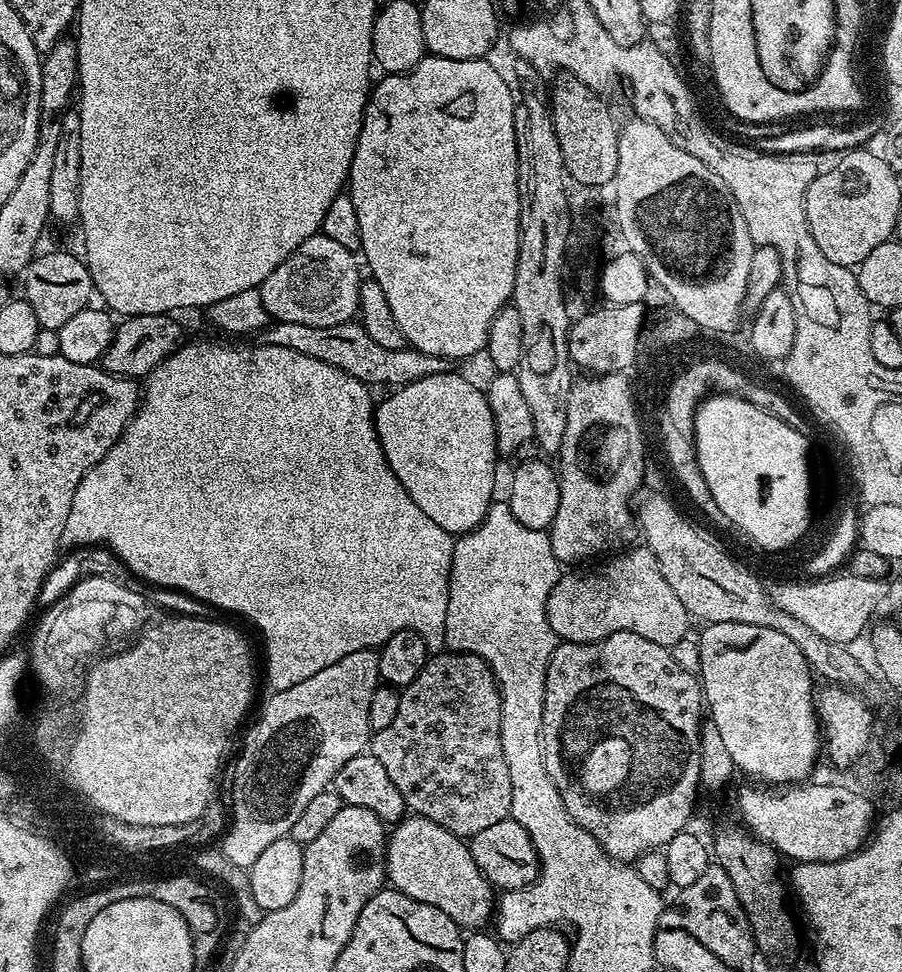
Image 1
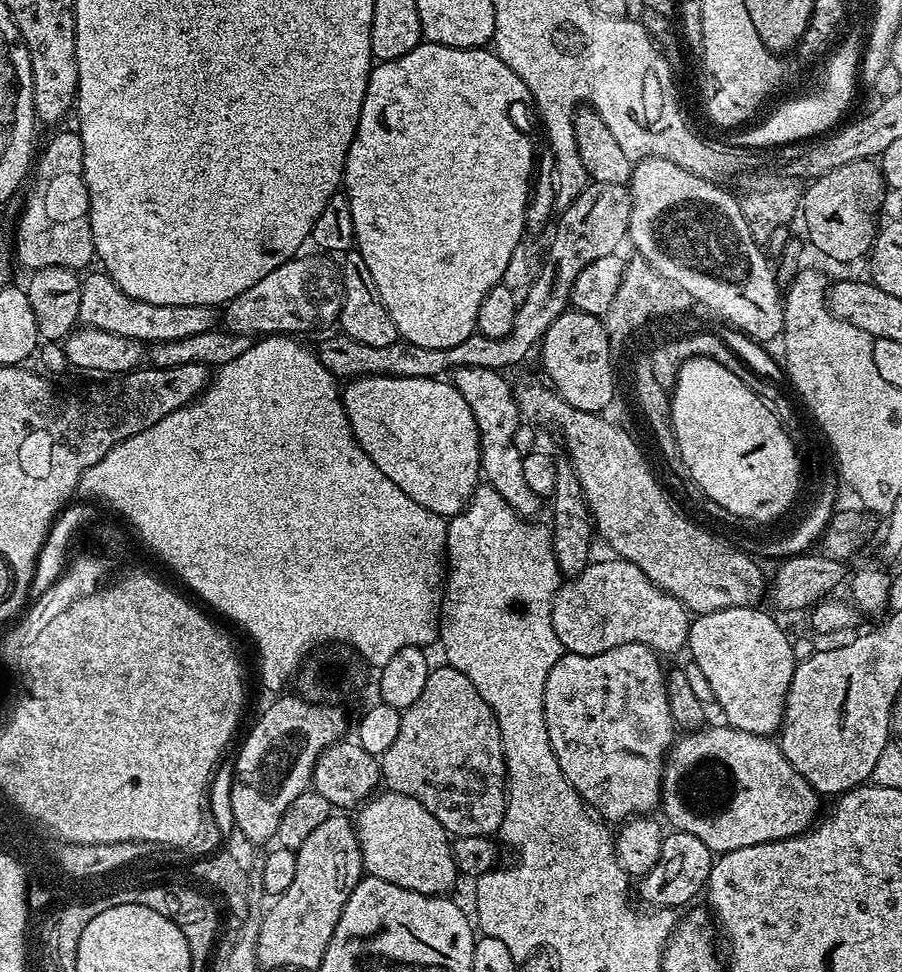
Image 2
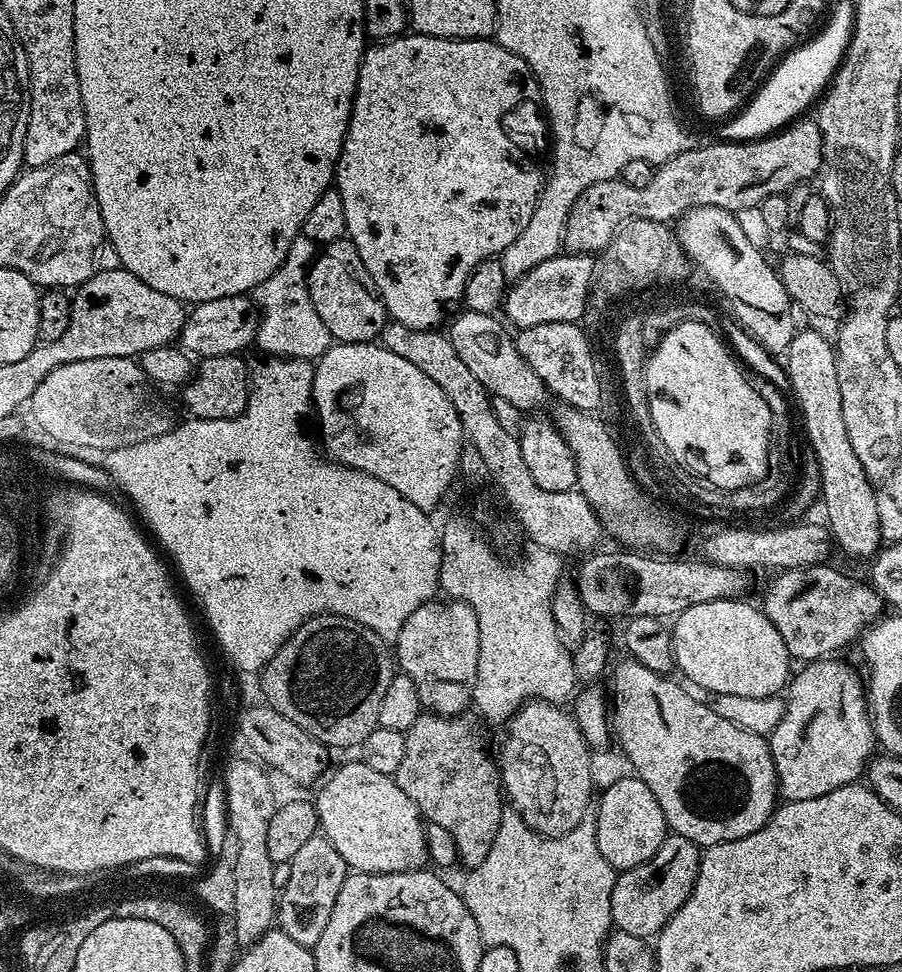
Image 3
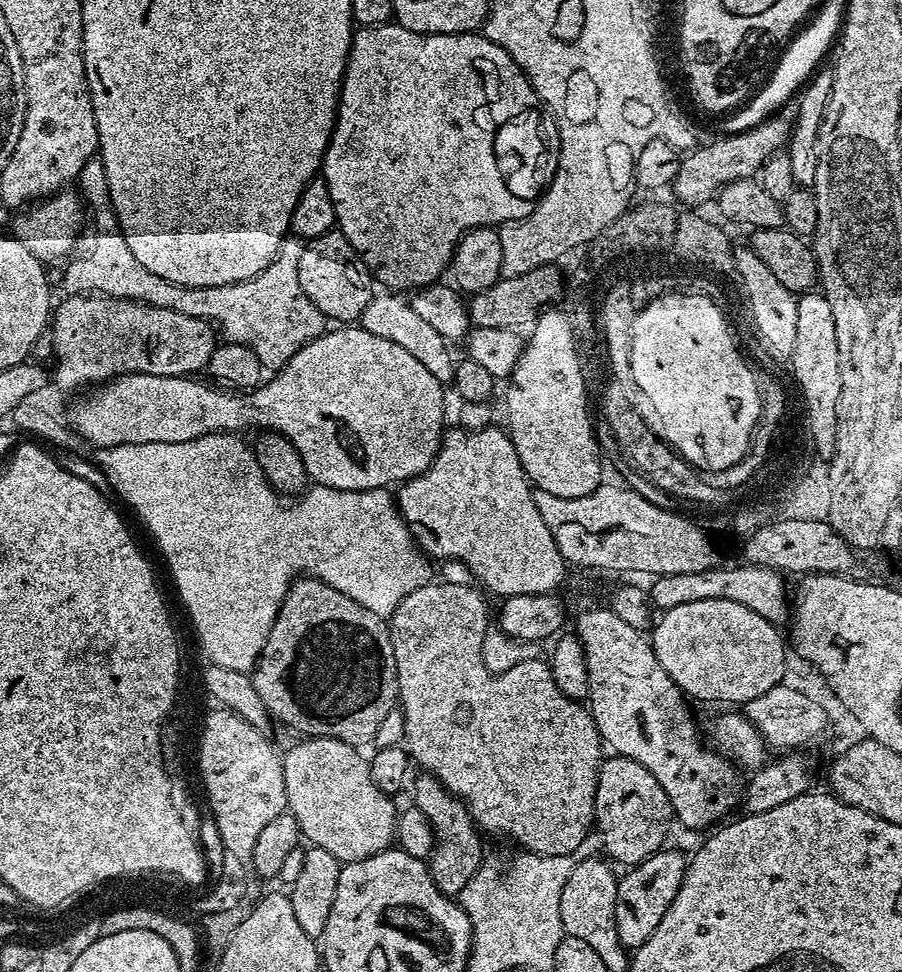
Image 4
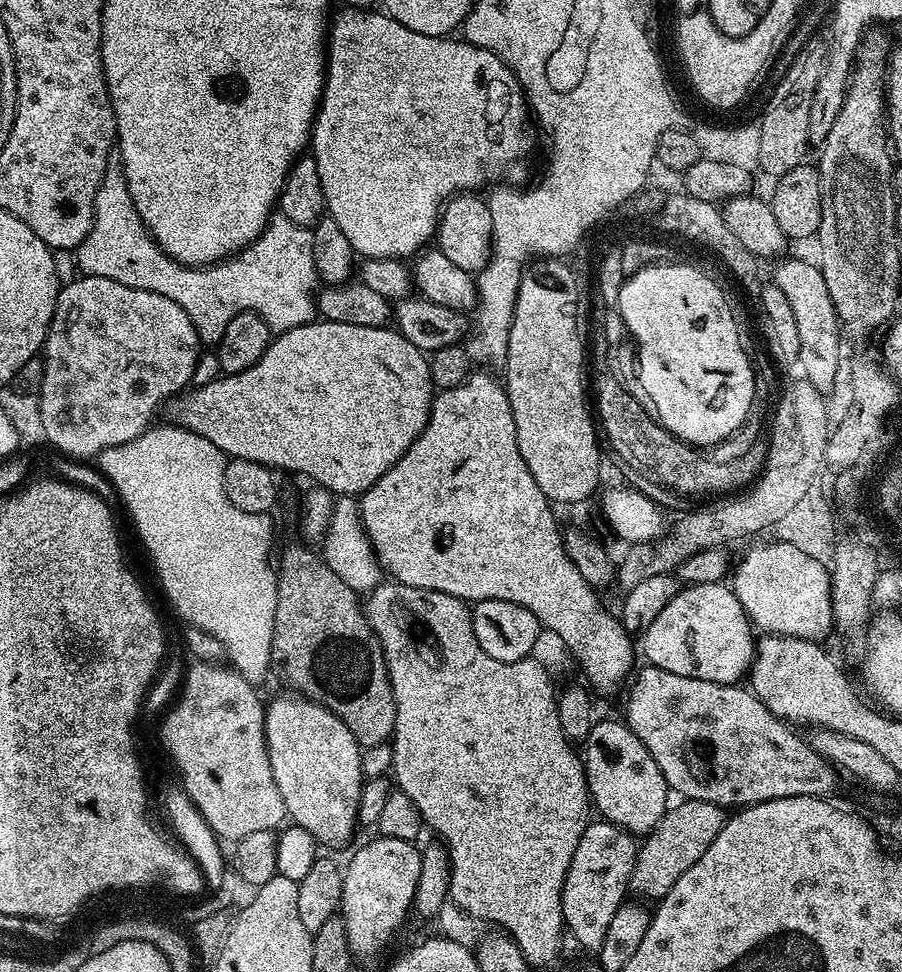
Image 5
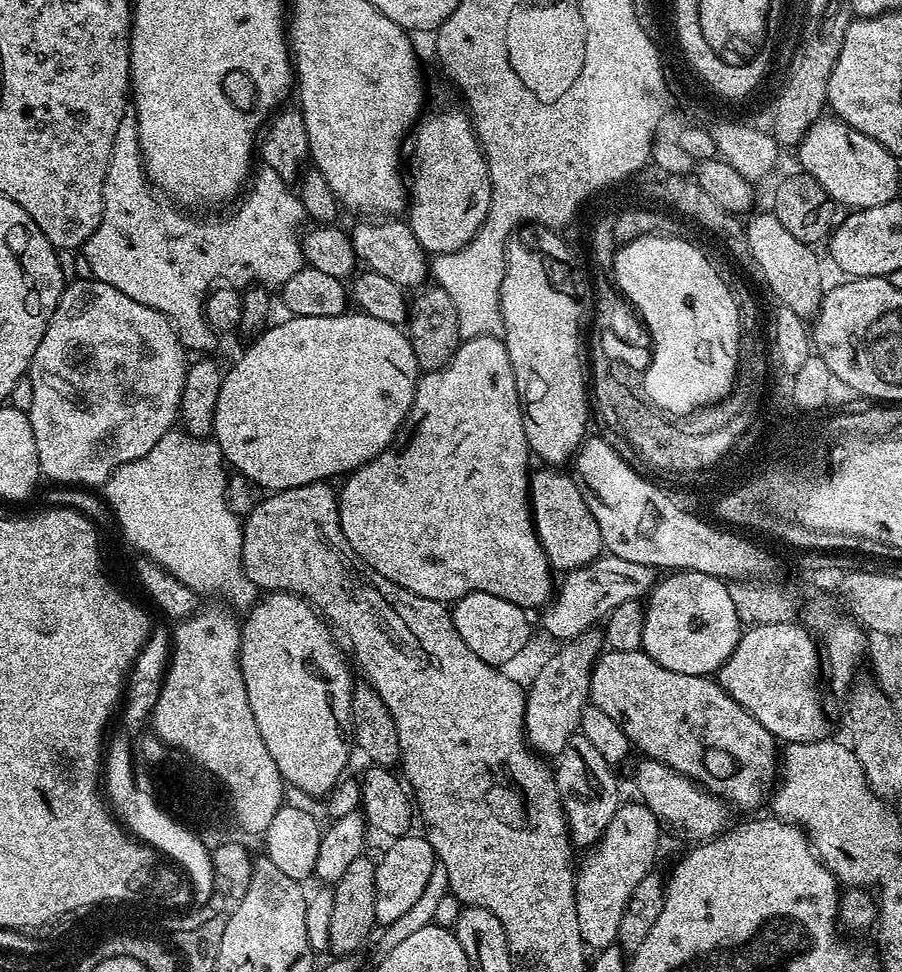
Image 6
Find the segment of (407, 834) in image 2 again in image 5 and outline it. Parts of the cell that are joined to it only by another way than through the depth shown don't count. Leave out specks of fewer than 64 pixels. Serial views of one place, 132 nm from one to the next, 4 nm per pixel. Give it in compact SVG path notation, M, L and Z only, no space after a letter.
M287 694L288 696L280 696L277 700L267 701L266 711L264 714L264 737L268 743L268 757L270 758L270 770L274 774L274 782L278 786L278 794L282 794L282 802L287 819L293 825L298 825L310 832L315 838L317 845L324 846L329 844L330 847L336 848L339 844L344 844L352 836L352 831L358 828L356 815L358 814L358 802L360 801L360 791L364 785L364 771L362 770L362 762L360 754L362 751L361 744L356 741L354 734L350 734L350 730L344 725L338 717L334 715L328 708L322 707L320 704L314 704L311 700L304 699L299 694Z

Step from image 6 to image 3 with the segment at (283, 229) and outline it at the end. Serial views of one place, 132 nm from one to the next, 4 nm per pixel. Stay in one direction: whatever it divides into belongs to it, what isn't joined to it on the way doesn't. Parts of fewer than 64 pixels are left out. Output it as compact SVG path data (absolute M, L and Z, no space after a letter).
M303 234L296 236L282 266L250 293L258 309L254 344L269 357L315 362L334 343L330 330L326 330L326 322L318 318L318 310L314 310L308 293L308 267L315 260L317 251L318 245L313 240Z

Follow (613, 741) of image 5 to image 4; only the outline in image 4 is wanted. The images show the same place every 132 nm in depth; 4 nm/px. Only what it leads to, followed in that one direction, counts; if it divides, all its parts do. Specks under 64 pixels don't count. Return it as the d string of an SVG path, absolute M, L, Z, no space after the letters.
M612 754L609 757L609 760L607 757L601 763L600 776L596 780L594 828L597 833L600 831L600 840L604 843L605 850L608 851L606 856L609 861L617 860L618 863L624 864L623 866L641 864L646 858L650 858L665 847L667 840L664 839L667 838L672 824L674 828L670 798L666 798L666 790L662 790L662 786L658 786L658 778L654 778L654 774L650 774L650 770L646 770L646 766L625 756Z

